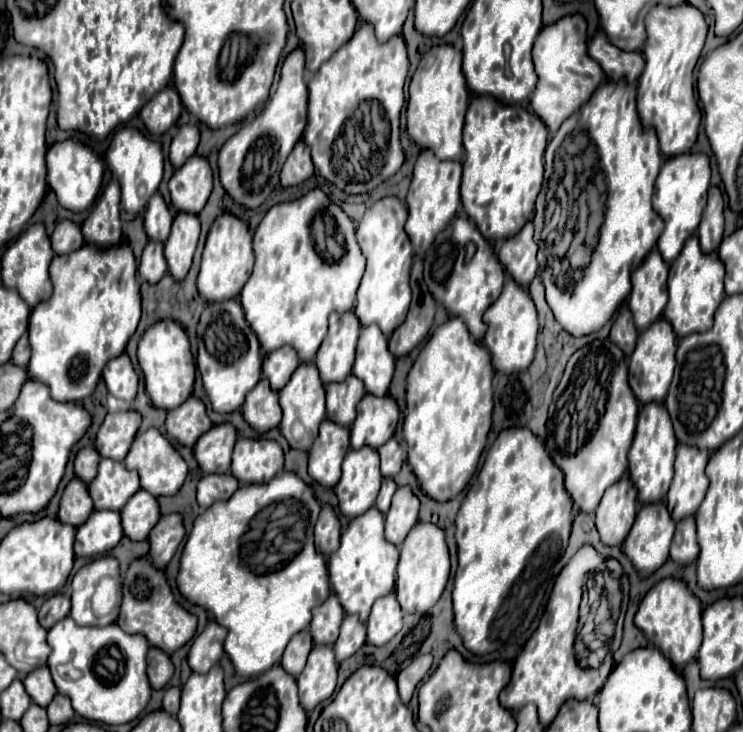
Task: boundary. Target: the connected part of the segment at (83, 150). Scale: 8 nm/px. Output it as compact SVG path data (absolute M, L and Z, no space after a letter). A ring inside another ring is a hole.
M63 141L63 143L55 143L53 147L49 147L47 151L47 181L49 187L55 191L61 207L73 211L73 213L81 213L85 209L89 209L101 189L101 181L103 181L103 161L85 145L77 143L77 141Z

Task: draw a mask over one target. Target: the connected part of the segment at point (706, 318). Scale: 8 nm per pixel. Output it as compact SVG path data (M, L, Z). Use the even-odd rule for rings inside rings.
M697 235L689 237L681 255L669 267L669 303L665 307L665 319L673 325L677 337L685 337L689 333L703 333L705 329L713 327L713 315L721 301L725 299L723 291L725 267L715 253L703 253L699 247Z

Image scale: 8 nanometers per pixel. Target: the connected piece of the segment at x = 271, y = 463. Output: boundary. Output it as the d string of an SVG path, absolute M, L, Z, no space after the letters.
M239 439L231 473L239 483L269 483L283 469L283 451L273 439Z

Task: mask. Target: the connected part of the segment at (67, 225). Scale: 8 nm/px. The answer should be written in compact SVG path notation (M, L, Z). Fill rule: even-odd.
M61 221L57 223L53 235L51 235L51 245L55 255L67 255L71 251L77 251L83 247L83 237L81 229L71 223L71 221Z

